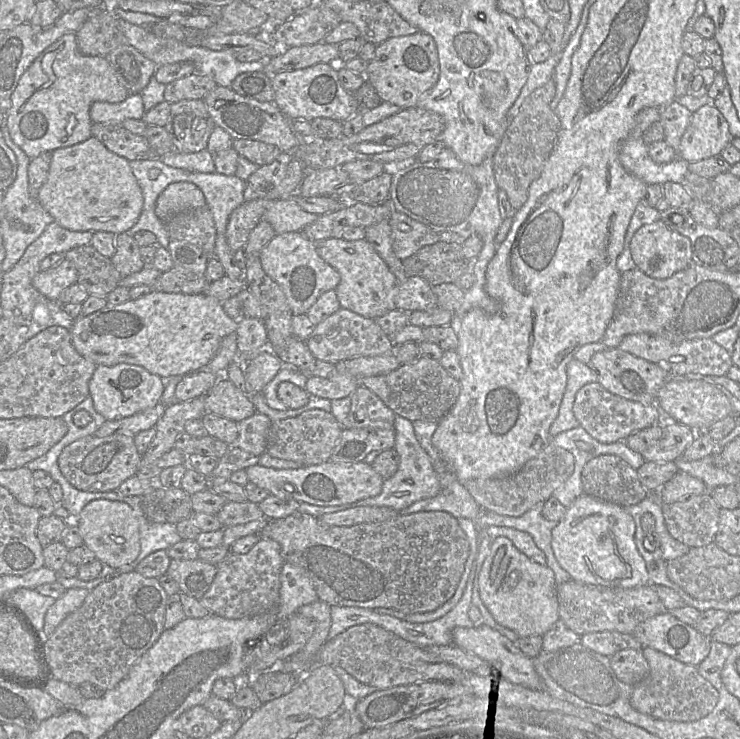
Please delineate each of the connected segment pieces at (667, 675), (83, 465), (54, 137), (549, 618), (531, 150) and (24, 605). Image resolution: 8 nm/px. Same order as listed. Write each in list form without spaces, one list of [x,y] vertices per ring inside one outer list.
[[[643,647],[642,653],[649,664],[649,673],[633,686],[630,704],[635,710],[657,719],[677,722],[696,721],[713,710],[719,692],[698,673],[697,667],[650,647]]]
[[[94,434],[80,438],[66,446],[58,458],[58,465],[67,481],[76,489],[86,492],[108,492],[114,491],[139,471],[141,455],[138,453],[134,436],[124,434],[113,434],[106,437],[97,437]]]
[[[70,33],[40,53],[21,76],[5,120],[14,143],[34,159],[43,152],[53,152],[89,139],[93,123],[89,114],[91,105],[97,101],[122,102],[129,95],[108,58],[82,54],[75,33]]]
[[[505,537],[492,540],[478,576],[479,595],[486,608],[500,625],[513,630],[519,637],[543,636],[559,620],[556,585],[550,568],[529,559]]]
[[[553,79],[535,89],[527,96],[517,115],[509,125],[493,156],[493,170],[496,184],[504,190],[512,208],[517,211],[527,200],[531,183],[540,175],[543,166],[557,142],[560,130],[558,116],[550,108],[555,97],[556,87]]]
[[[19,588],[11,592],[8,599],[25,615],[36,631],[44,636],[44,618],[56,600],[28,588]]]

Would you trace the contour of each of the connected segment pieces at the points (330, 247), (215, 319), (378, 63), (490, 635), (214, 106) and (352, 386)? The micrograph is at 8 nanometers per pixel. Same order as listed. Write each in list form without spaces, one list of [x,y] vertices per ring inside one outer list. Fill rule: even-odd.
[[[327,238],[314,241],[317,254],[340,274],[335,291],[340,306],[363,317],[375,319],[394,307],[394,296],[399,281],[385,261],[365,239],[348,241]]]
[[[150,293],[120,305],[109,305],[74,320],[70,329],[77,352],[96,365],[127,363],[142,366],[164,380],[196,372],[207,365],[222,339],[235,333],[238,321],[224,311],[222,302],[207,295]]]
[[[418,31],[411,35],[392,37],[377,44],[374,58],[369,61],[364,77],[382,101],[407,109],[415,107],[421,95],[435,85],[439,73],[440,66],[433,37]]]
[[[483,623],[473,627],[455,628],[452,644],[486,661],[493,669],[494,675],[519,683],[530,689],[542,689],[542,681],[535,669],[533,659],[526,656],[514,642],[488,625]]]
[[[218,85],[204,96],[203,101],[215,125],[223,128],[233,139],[261,141],[276,146],[281,152],[291,152],[298,145],[287,119],[272,102],[247,98],[229,87]]]
[[[393,351],[377,356],[360,356],[335,363],[335,369],[328,377],[310,376],[305,390],[320,398],[329,400],[349,397],[359,386],[359,380],[364,377],[387,374],[397,369],[401,364]]]

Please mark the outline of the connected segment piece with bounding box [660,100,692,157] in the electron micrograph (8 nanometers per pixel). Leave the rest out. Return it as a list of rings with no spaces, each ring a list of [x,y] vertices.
[[[673,100],[671,103],[664,106],[661,110],[660,122],[664,127],[664,133],[665,133],[664,140],[675,151],[677,151],[677,157],[678,157],[678,149],[680,147],[681,138],[690,123],[691,116],[692,113],[689,111],[689,109],[678,103],[676,100]]]

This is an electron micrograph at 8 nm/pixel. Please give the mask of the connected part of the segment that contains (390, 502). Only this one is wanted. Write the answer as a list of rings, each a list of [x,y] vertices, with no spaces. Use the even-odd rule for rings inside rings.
[[[395,415],[394,430],[395,443],[393,449],[399,455],[399,466],[392,477],[383,480],[381,492],[377,496],[336,506],[317,506],[306,502],[300,502],[298,512],[321,517],[324,514],[335,513],[359,506],[388,507],[400,511],[419,500],[432,498],[438,495],[441,491],[438,475],[434,470],[429,455],[416,438],[412,422],[404,417]]]

